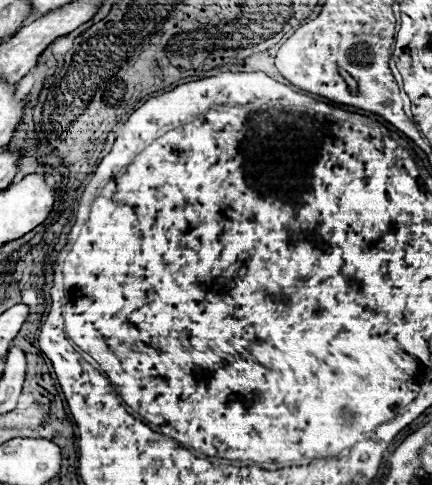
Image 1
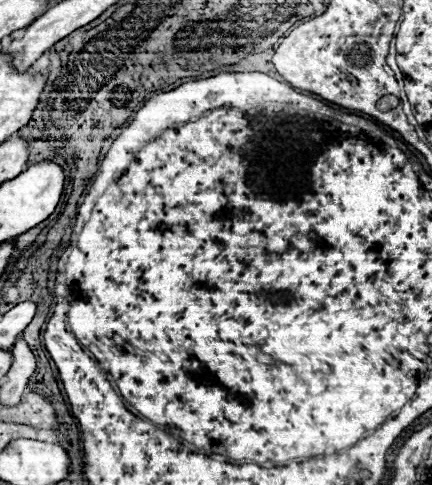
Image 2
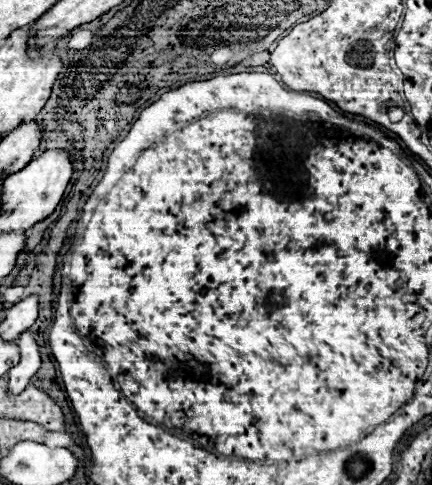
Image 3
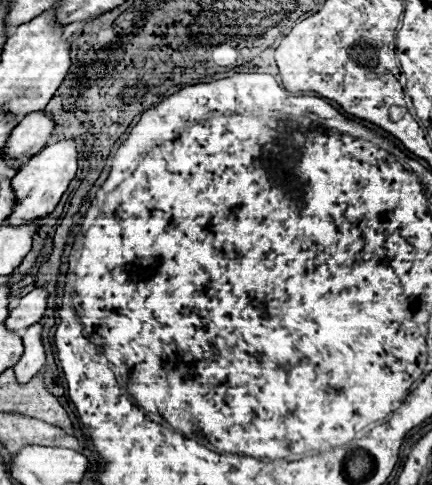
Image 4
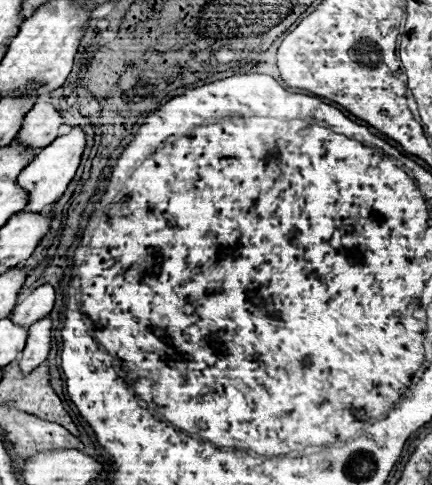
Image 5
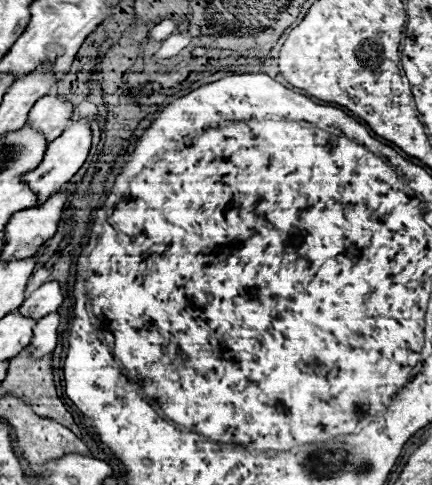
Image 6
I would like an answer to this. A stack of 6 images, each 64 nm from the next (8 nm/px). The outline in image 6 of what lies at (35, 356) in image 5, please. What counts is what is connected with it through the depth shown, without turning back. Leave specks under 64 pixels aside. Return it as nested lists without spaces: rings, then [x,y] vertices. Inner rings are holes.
[[[52,312],[52,314],[40,318],[40,322],[34,328],[34,338],[30,342],[32,354],[36,358],[40,358],[40,356],[44,356],[56,348],[58,326],[60,326],[60,314],[58,312]]]

